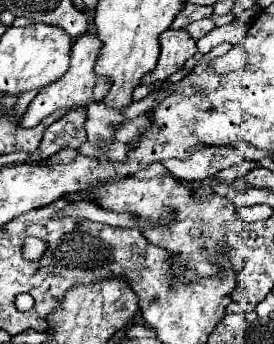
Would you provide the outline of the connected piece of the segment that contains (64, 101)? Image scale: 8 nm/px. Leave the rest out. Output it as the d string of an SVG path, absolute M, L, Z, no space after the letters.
M86 33L86 37L78 37L78 41L74 41L72 45L72 55L70 55L70 69L66 71L66 75L62 79L58 79L54 85L48 85L46 89L42 89L34 101L28 105L28 111L24 113L20 125L22 127L36 127L44 117L64 109L64 111L72 111L82 107L82 111L94 103L94 101L102 101L108 93L106 81L98 81L98 77L94 77L94 61L98 57L98 49L102 47L102 43L98 41L98 37L94 37L94 33Z

